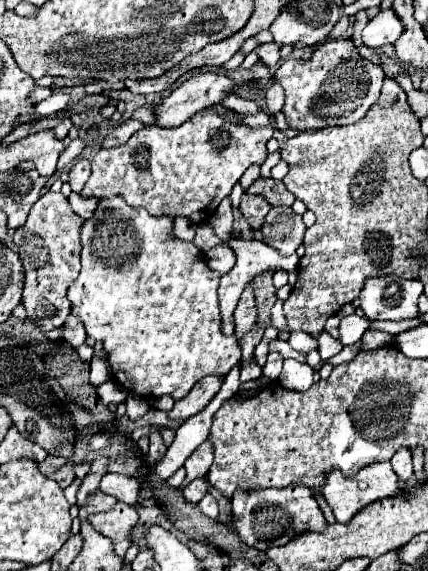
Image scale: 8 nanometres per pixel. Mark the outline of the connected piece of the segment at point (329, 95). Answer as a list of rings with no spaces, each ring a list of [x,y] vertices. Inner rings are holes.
[[[348,38],[328,40],[320,44],[308,60],[302,58],[284,60],[276,70],[275,78],[270,76],[262,60],[258,60],[250,68],[250,72],[254,74],[254,78],[248,80],[246,86],[252,92],[264,94],[272,116],[282,110],[286,114],[288,126],[294,130],[314,130],[324,126],[344,126],[358,122],[360,118],[366,116],[368,108],[378,100],[380,86],[384,80],[382,68],[362,58],[354,42]],[[284,94],[286,94],[286,102],[284,102]]]

